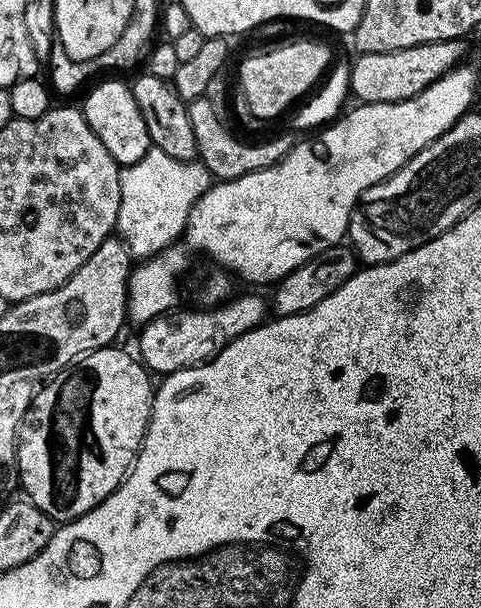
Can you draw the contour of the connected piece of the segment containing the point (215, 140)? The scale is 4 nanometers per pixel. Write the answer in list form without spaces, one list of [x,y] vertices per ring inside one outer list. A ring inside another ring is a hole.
[[[205,97],[190,100],[187,103],[187,112],[189,113],[189,121],[193,124],[193,133],[197,136],[198,162],[204,163],[216,180],[236,179],[266,167],[276,166],[279,160],[285,158],[292,149],[293,139],[287,135],[279,135],[272,143],[263,143],[260,147],[250,147],[249,144],[234,139],[227,132],[226,125],[219,120],[222,119],[220,112],[215,111],[211,102]]]

